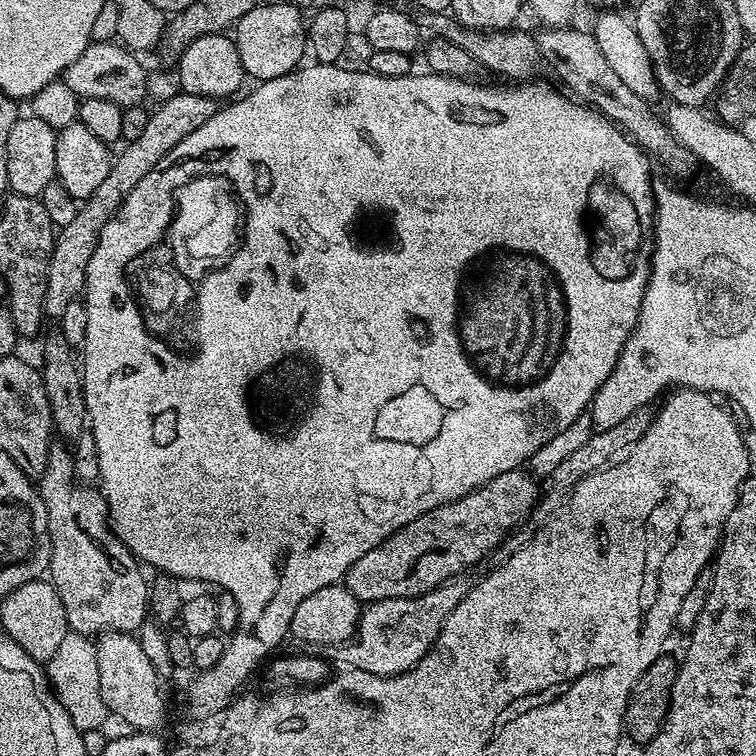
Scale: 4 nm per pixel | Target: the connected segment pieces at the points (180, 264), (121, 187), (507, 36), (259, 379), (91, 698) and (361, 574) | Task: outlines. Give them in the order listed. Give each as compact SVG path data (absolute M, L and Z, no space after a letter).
M197 176L180 189L180 201L172 214L166 244L172 247L171 263L185 281L198 281L204 268L220 264L220 248L224 248L220 240L224 240L224 232L228 232L228 228L236 228L236 216L232 216L232 212L240 212L240 208L236 208L236 200L232 200L234 194L235 192L228 192L224 176Z
M177 91L177 96L172 96L169 100L164 100L155 109L154 107L148 113L148 121L146 127L142 130L139 138L127 141L123 145L120 156L118 155L112 161L112 169L110 174L102 182L102 186L98 186L98 190L94 190L94 194L90 194L87 200L79 205L80 208L76 212L73 220L68 220L64 224L64 229L56 232L56 240L52 244L52 253L48 258L48 273L46 274L46 294L44 295L44 315L48 318L59 318L62 314L66 314L66 306L69 302L77 299L84 291L84 283L86 282L86 266L90 266L90 254L94 254L94 246L98 244L98 238L102 234L102 226L106 226L106 222L110 222L110 218L118 210L118 206L122 206L122 202L126 198L126 194L130 194L130 190L134 190L134 186L138 186L138 182L142 182L142 178L146 178L146 174L150 174L153 168L158 166L158 162L162 162L162 158L166 158L166 154L170 150L174 150L174 146L178 146L178 142L182 142L182 138L194 134L194 130L198 130L198 126L203 126L205 122L210 122L210 118L214 118L218 104L215 99L210 97L199 97L197 94L190 94L184 91Z
M417 11L414 19L421 29L428 28L433 33L433 37L454 42L454 46L462 46L466 54L470 54L476 59L477 65L481 69L489 68L492 72L497 72L497 77L509 78L512 80L527 79L536 68L536 63L541 63L542 57L536 45L535 35L530 31L516 32L517 30L501 30L499 32L477 32L475 28L464 28L451 15L442 12L422 12Z
M290 354L286 358L275 360L268 368L256 372L256 376L252 376L252 380L248 380L248 385L244 387L244 408L248 408L248 420L252 420L253 426L263 436L272 436L276 440L286 438L286 434L298 430L298 425L303 420L312 417L317 382L318 370L312 360L304 360L298 354Z
M68 631L66 638L62 638L62 642L58 645L54 658L48 660L46 671L48 674L48 683L51 684L52 691L55 692L58 702L62 702L66 714L70 714L70 722L74 722L74 726L81 734L86 730L105 727L106 722L104 722L104 719L109 719L110 713L108 707L102 702L102 690L98 686L96 648L89 637L83 636L81 632Z
M517 470L498 474L498 478L490 478L482 486L478 486L470 494L449 504L439 504L434 510L414 518L406 526L402 526L390 538L383 540L374 550L366 550L354 566L344 575L343 585L354 594L354 598L361 602L374 600L389 600L390 598L410 598L418 594L426 594L426 590L436 588L455 576L463 576L475 564L480 564L484 559L491 557L496 549L503 545L509 536L517 531L516 528L534 509L540 499L541 485L527 471Z

